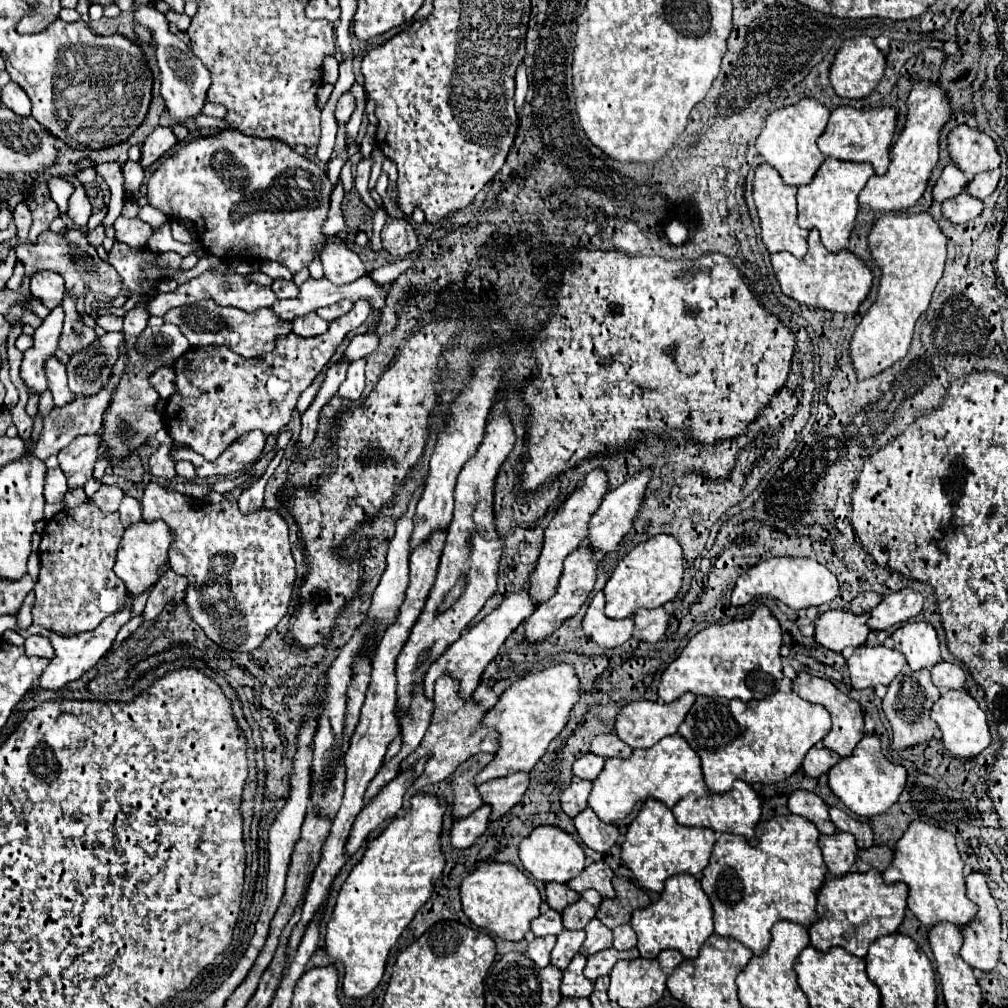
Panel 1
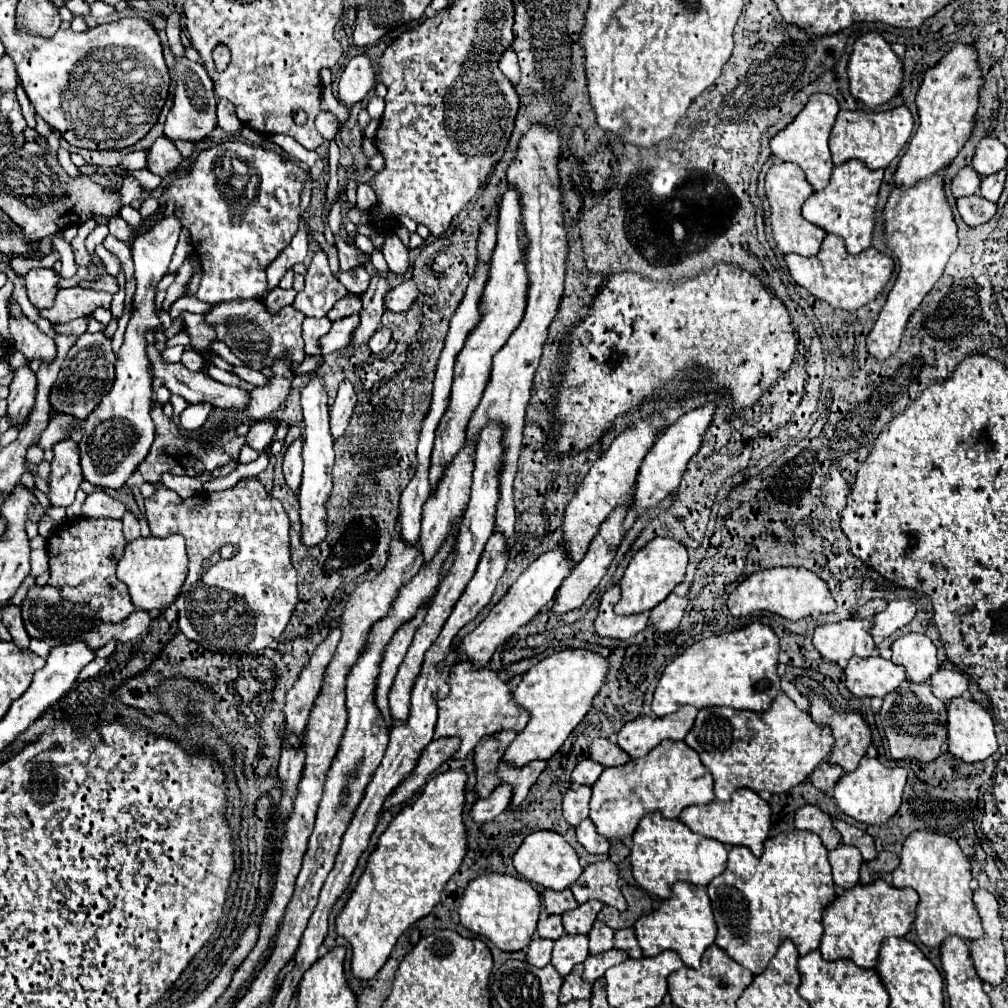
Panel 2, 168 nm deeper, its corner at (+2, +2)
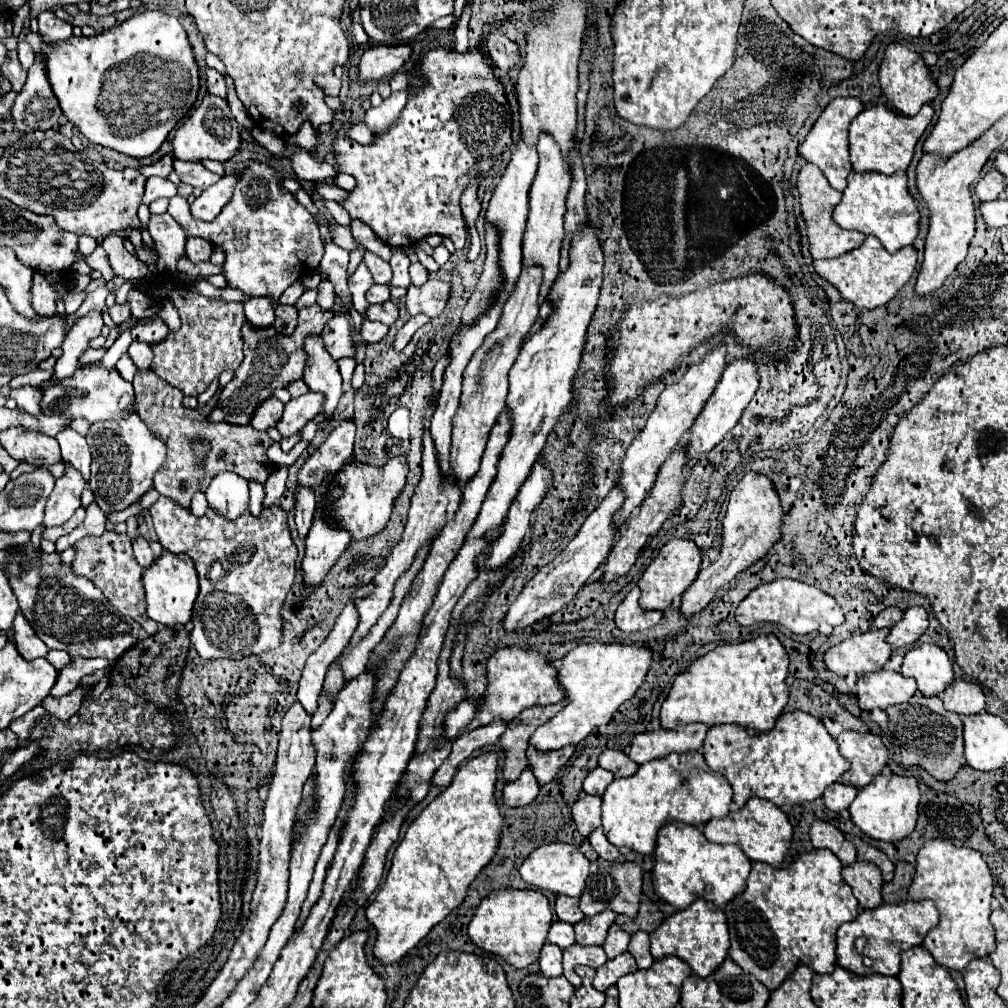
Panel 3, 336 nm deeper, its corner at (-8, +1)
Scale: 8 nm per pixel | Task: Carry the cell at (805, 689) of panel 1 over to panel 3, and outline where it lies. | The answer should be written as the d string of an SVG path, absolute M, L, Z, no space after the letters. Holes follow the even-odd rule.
M843 730L837 736L839 750L843 758L851 762L849 772L845 772L839 782L855 788L863 788L873 780L873 776L881 774L887 762L887 748L881 738L875 734L857 734L853 730Z

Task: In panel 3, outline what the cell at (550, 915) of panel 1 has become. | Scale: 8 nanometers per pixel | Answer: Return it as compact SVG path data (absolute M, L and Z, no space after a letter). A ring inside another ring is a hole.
M553 922L551 930L549 930L549 936L547 936L547 942L559 946L561 950L569 948L575 944L575 932L573 932L573 926L571 924L565 924L565 922Z

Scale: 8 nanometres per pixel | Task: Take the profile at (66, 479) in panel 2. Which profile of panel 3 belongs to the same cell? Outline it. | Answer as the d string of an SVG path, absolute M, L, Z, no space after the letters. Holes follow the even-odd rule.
M67 464L65 474L57 480L55 490L47 500L45 518L43 518L45 528L61 526L73 516L73 512L81 506L81 492L85 484L87 482L83 480L81 472L77 472L71 464Z

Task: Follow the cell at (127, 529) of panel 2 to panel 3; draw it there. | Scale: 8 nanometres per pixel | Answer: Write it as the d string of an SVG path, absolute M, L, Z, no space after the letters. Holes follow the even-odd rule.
M137 538L137 540L133 542L133 552L135 552L137 564L139 564L143 570L149 568L149 564L153 564L153 560L155 560L153 550L149 548L149 544L147 544L143 538Z

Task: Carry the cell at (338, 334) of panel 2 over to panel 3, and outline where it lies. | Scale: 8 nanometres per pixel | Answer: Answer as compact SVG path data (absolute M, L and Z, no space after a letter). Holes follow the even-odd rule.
M363 320L363 326L361 326L363 342L381 342L387 336L387 332L389 332L389 328L385 324Z

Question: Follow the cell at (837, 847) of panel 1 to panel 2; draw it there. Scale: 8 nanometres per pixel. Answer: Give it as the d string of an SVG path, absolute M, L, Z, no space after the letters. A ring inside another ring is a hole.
M841 843L837 849L829 851L829 863L833 867L833 881L841 889L849 889L859 881L859 867L863 863L857 847L847 847Z

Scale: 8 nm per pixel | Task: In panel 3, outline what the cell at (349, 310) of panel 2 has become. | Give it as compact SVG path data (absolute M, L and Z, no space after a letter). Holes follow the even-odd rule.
M391 300L381 306L369 306L369 310L367 310L367 320L377 320L387 326L393 326L397 318L399 318L399 308Z

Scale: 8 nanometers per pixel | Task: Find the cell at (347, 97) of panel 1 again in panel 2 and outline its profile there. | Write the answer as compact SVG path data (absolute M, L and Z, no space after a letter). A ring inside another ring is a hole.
M365 55L353 57L339 79L339 99L347 107L363 101L363 97L373 87L373 79L375 79L375 73L373 73L371 61Z

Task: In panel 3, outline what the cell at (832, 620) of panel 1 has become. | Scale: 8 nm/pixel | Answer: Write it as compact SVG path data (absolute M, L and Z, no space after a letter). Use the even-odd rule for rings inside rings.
M869 630L861 636L853 636L843 640L841 644L833 646L825 652L825 666L827 670L835 672L837 676L847 674L867 674L881 670L887 660L891 658L891 646L885 642L889 630Z

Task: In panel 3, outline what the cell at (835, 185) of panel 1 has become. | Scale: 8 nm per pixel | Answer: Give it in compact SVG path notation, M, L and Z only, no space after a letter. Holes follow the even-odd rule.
M851 172L849 186L843 192L843 200L833 210L833 218L841 228L871 234L881 240L889 252L911 246L919 234L919 206L909 194L907 172L895 172L893 176L881 176L877 172Z

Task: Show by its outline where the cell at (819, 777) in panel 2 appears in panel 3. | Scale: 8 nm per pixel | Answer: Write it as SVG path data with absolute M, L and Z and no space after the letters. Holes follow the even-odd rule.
M835 782L833 786L829 786L829 788L825 790L823 802L825 802L825 806L827 806L831 812L841 814L841 812L845 812L845 810L849 808L849 804L855 800L855 796L857 796L857 788Z

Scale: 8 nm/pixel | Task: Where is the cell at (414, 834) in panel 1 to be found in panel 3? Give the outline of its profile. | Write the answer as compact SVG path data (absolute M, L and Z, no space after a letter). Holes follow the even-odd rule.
M487 752L467 760L457 770L453 782L407 828L405 838L395 850L385 884L367 908L367 920L377 928L379 934L373 952L383 964L401 960L413 946L417 946L429 934L429 930L435 924L449 916L451 910L455 910L465 900L467 888L477 878L477 874L493 860L505 826L505 818L495 800L497 764L499 756L495 752Z

